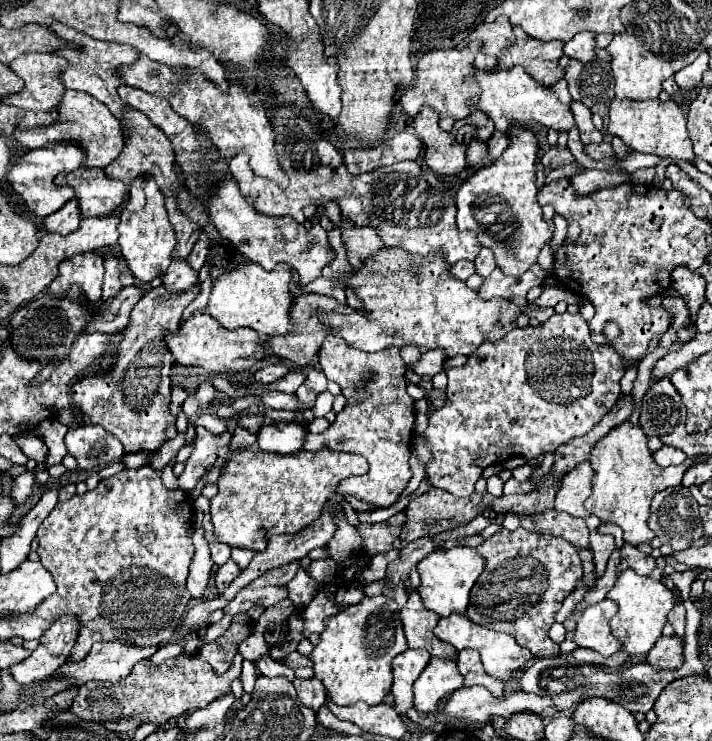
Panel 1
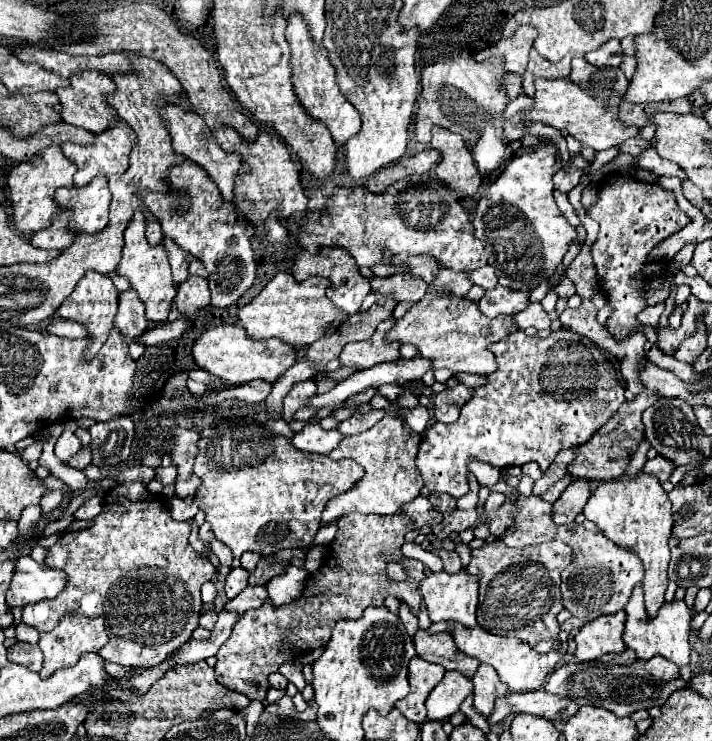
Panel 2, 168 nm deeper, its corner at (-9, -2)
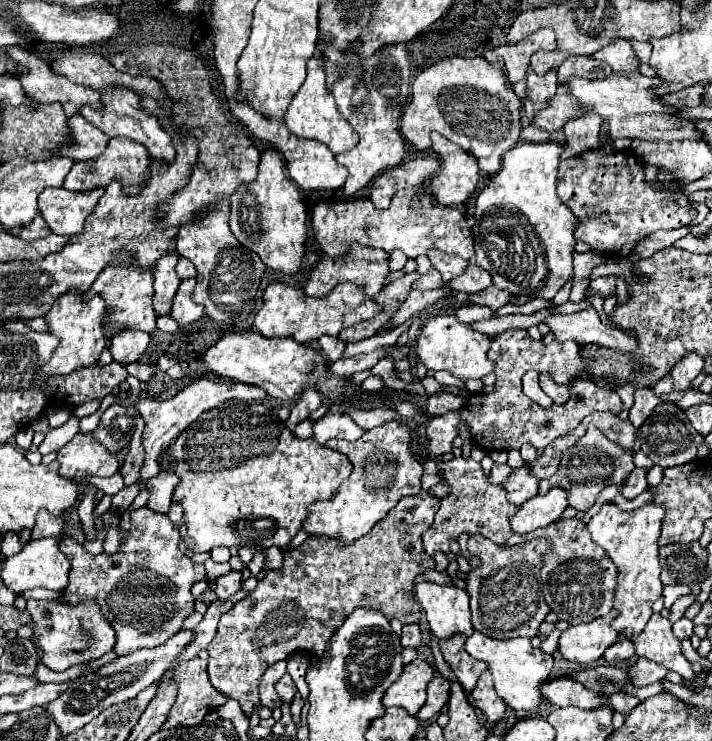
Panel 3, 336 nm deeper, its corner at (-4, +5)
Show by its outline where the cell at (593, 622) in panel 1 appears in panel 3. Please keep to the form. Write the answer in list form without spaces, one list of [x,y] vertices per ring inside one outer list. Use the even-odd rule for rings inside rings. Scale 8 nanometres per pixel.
[[[614,611],[598,617],[598,621],[568,627],[560,635],[558,653],[570,663],[578,663],[582,667],[594,665],[604,655],[606,647],[610,647],[618,639],[618,633],[610,627],[612,619]]]

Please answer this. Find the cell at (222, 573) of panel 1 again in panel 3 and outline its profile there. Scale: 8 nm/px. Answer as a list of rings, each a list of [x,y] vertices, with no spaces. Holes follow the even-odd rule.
[[[230,571],[228,575],[222,575],[216,579],[216,595],[220,601],[228,599],[230,595],[234,595],[242,585],[242,575],[240,571]]]

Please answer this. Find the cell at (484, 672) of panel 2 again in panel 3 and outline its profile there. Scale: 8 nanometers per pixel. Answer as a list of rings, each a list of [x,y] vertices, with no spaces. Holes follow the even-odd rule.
[[[484,671],[482,679],[478,679],[478,685],[474,689],[472,699],[474,699],[474,705],[486,715],[488,725],[498,725],[504,719],[506,703],[502,703],[502,699],[496,695],[494,681],[492,681],[492,675],[488,671]]]

